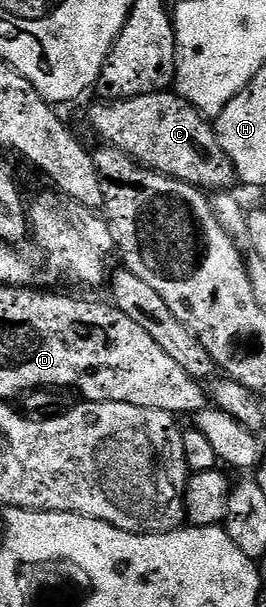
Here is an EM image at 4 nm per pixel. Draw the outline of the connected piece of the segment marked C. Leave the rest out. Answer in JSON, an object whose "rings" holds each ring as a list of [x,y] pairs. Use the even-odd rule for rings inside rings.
{"rings":[[[174,90],[150,92],[137,98],[95,104],[87,112],[91,128],[104,145],[129,154],[139,164],[184,180],[204,190],[231,190],[237,184],[233,162],[221,150],[212,121]]]}

